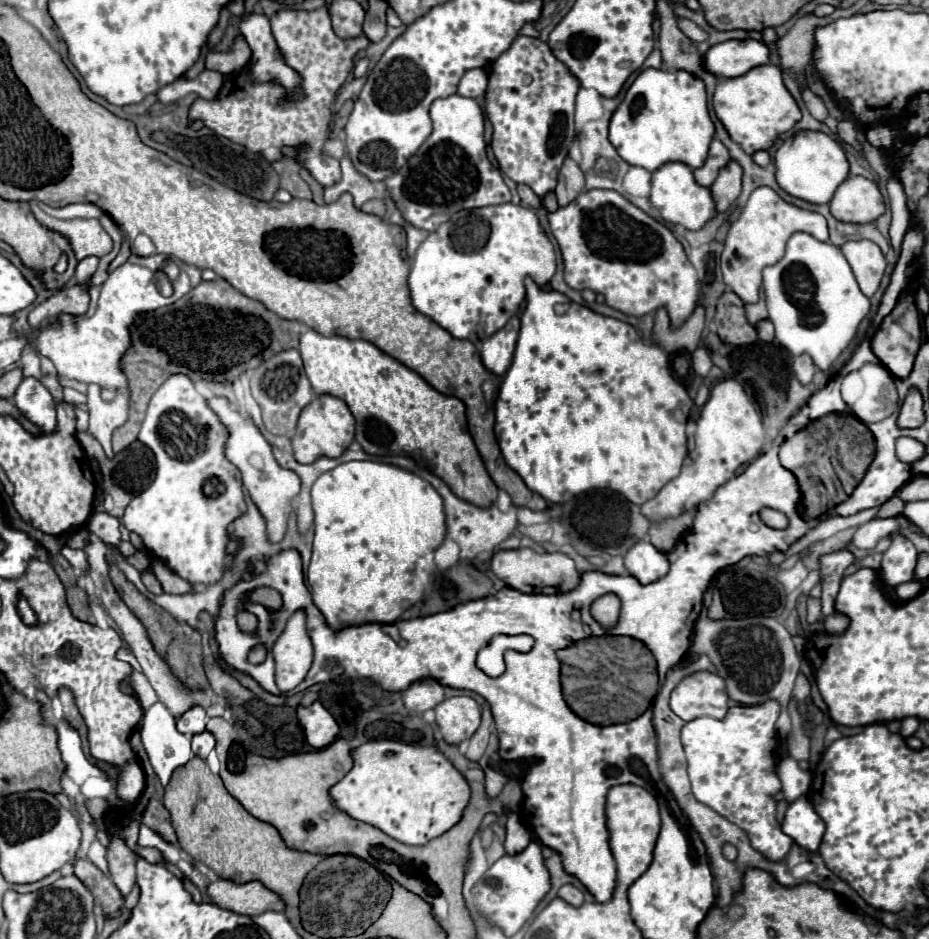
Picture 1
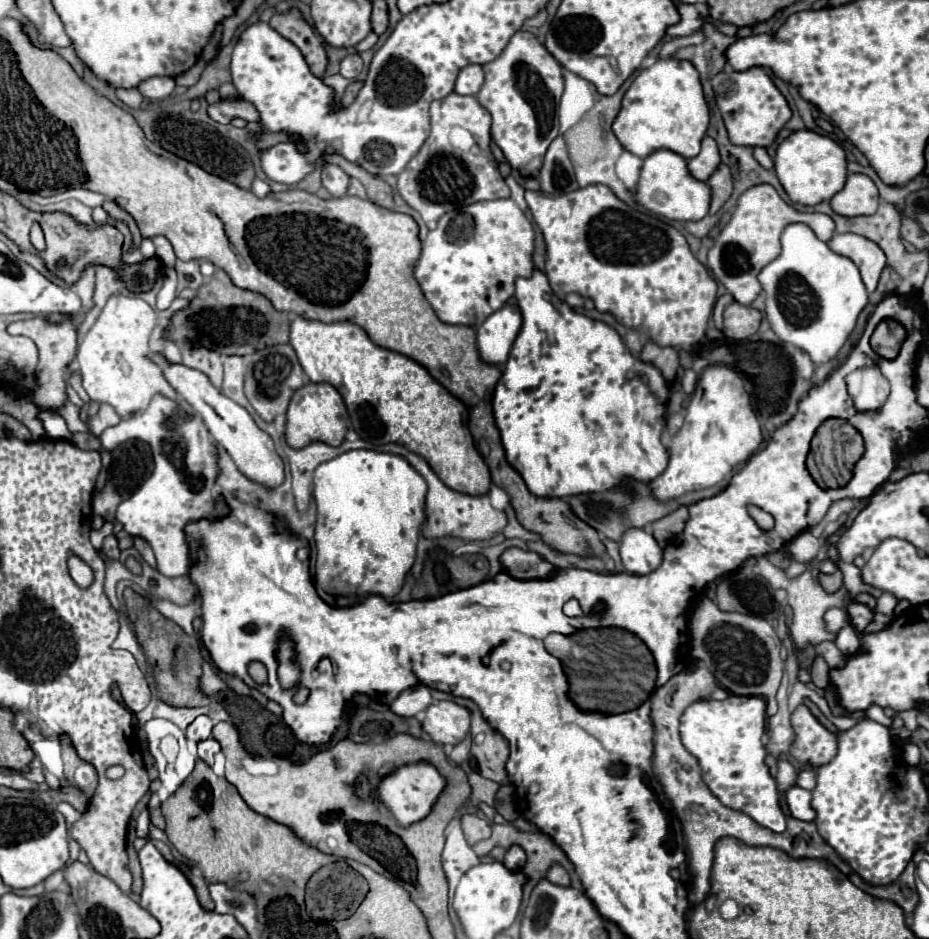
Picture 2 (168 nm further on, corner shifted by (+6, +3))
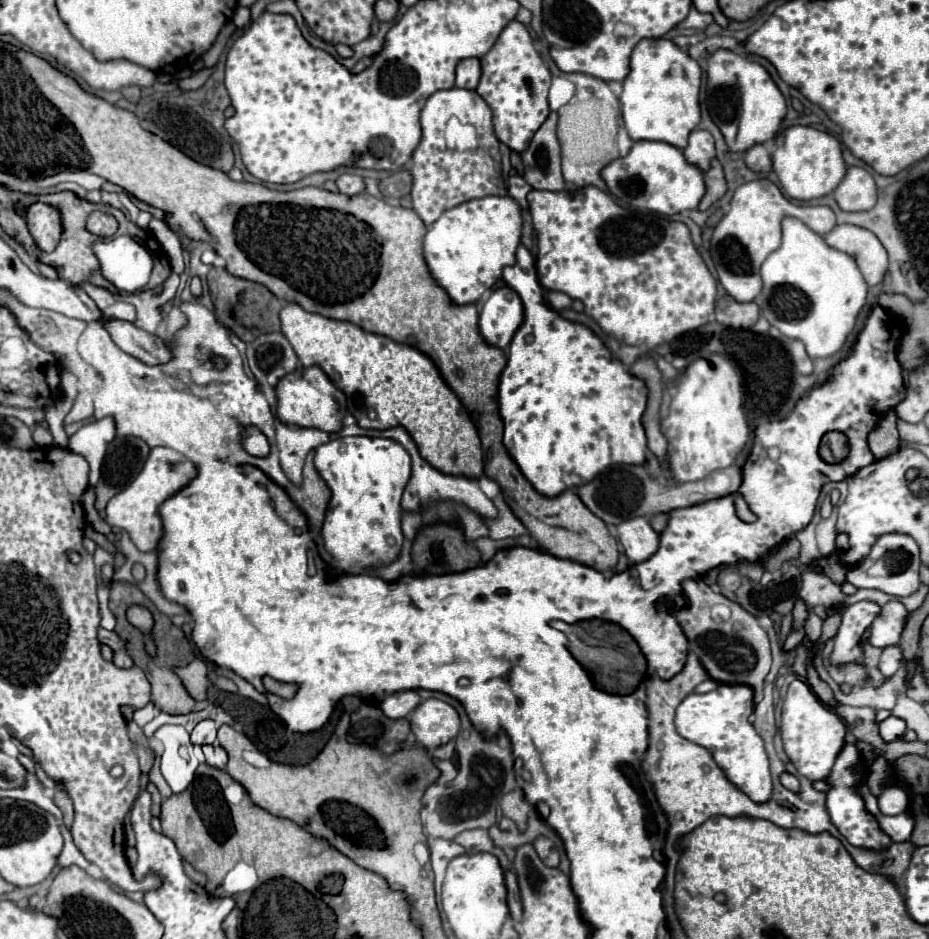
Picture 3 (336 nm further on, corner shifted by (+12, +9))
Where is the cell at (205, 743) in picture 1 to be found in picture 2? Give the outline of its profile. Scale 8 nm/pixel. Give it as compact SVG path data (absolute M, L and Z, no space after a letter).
M212 737L198 743L198 757L200 757L202 761L206 761L206 763L214 763L212 755L214 755L216 751L218 751L218 741L212 739Z

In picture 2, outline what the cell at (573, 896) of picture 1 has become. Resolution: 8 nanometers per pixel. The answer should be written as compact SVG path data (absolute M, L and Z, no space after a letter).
M552 865L548 875L546 875L546 879L550 883L554 883L554 885L560 885L560 887L568 887L570 885L570 877L568 877L568 873L560 865Z

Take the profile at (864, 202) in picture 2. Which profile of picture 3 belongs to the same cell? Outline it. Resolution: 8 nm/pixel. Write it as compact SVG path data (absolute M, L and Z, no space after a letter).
M850 167L834 191L834 199L844 211L868 211L876 205L876 195L874 177L862 167Z

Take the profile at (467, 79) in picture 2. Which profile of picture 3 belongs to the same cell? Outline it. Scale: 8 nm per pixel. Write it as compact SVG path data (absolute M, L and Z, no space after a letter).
M464 59L458 63L456 69L456 87L476 89L480 83L480 75L482 75L480 59Z

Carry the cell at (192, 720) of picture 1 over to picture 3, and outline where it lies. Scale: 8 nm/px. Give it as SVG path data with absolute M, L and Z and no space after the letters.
M212 719L200 721L190 737L194 745L212 745L216 741L216 723Z

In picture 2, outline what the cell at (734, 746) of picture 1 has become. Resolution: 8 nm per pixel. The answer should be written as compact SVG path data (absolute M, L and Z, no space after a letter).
M730 695L724 701L714 701L714 699L696 701L680 717L682 745L688 749L690 755L694 755L698 759L700 769L702 769L702 781L708 785L708 789L714 793L714 797L718 797L722 805L750 815L758 825L762 825L774 833L784 833L786 817L778 805L776 781L770 777L768 767L764 763L764 757L766 757L766 749L762 745L764 733L766 733L766 701L762 697Z

